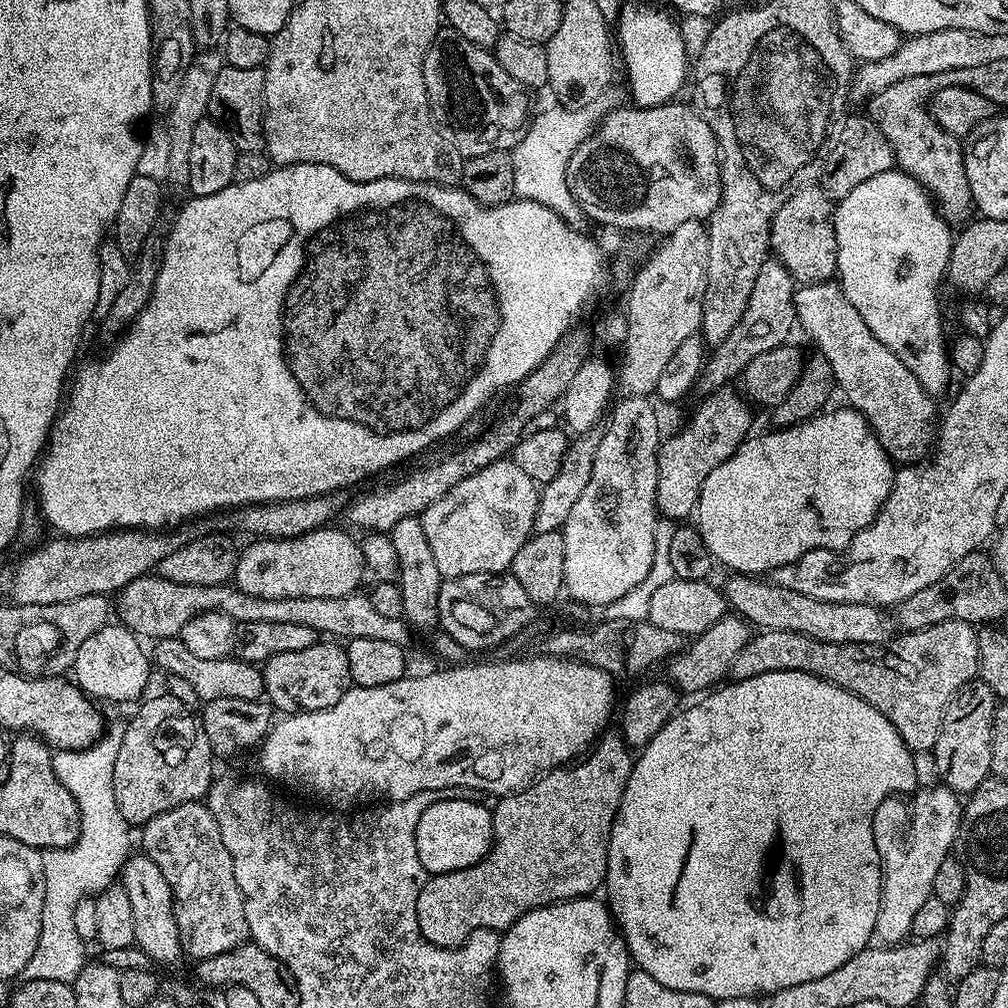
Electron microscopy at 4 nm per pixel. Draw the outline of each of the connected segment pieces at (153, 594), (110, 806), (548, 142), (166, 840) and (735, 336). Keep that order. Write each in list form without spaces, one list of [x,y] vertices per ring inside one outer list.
[[[159,574],[139,576],[134,582],[130,582],[118,593],[120,599],[120,620],[123,627],[131,632],[133,637],[143,638],[149,642],[158,640],[170,640],[179,637],[180,631],[194,618],[203,612],[221,612],[229,616],[237,625],[243,626],[250,622],[290,622],[297,626],[310,626],[318,634],[329,632],[329,637],[339,638],[341,641],[357,640],[358,638],[379,638],[382,642],[394,642],[394,646],[407,649],[408,643],[414,635],[408,621],[403,618],[386,618],[370,602],[370,598],[363,591],[357,590],[346,594],[342,598],[254,598],[254,594],[241,592],[231,583],[218,586],[186,586],[182,582],[170,582]]]
[[[109,723],[104,735],[95,740],[89,748],[73,752],[53,751],[52,765],[54,774],[58,774],[58,782],[62,782],[62,786],[66,786],[66,790],[88,788],[86,792],[90,792],[88,796],[92,800],[82,800],[79,838],[68,848],[50,848],[43,853],[46,898],[42,906],[42,930],[38,934],[38,947],[34,949],[30,962],[26,962],[24,967],[22,973],[24,980],[53,980],[63,984],[72,984],[76,981],[86,963],[86,957],[84,957],[86,941],[78,938],[78,930],[74,930],[76,907],[80,905],[81,900],[95,897],[101,891],[102,886],[113,883],[119,877],[120,870],[130,855],[130,849],[128,849],[130,826],[126,822],[126,818],[122,818],[122,810],[118,810],[118,802],[114,802],[114,758],[118,758],[118,746],[122,746],[123,733],[123,723]]]
[[[587,104],[579,110],[551,107],[531,117],[518,146],[511,149],[516,196],[521,200],[538,202],[554,210],[564,220],[576,222],[576,219],[581,219],[582,213],[566,186],[566,166],[578,145],[593,135],[602,119],[602,112],[599,112],[596,104]]]
[[[186,802],[182,806],[174,806],[174,810],[166,810],[166,814],[158,814],[143,825],[140,840],[144,843],[143,855],[149,856],[158,865],[158,870],[170,882],[170,890],[174,894],[174,914],[178,922],[178,934],[189,957],[199,962],[214,954],[226,954],[226,950],[234,950],[249,939],[246,926],[246,910],[244,895],[238,890],[238,882],[234,882],[234,866],[230,858],[230,850],[226,850],[226,842],[222,842],[222,834],[218,831],[218,822],[214,822],[214,814],[207,803]]]
[[[769,258],[758,270],[758,278],[754,282],[754,290],[750,294],[750,302],[734,330],[726,334],[724,341],[715,345],[707,355],[704,362],[704,369],[700,372],[700,377],[696,379],[695,391],[701,397],[711,396],[714,392],[719,392],[725,386],[737,379],[744,367],[758,354],[766,354],[766,350],[774,350],[778,345],[785,343],[788,336],[797,327],[796,307],[794,298],[798,284],[793,280],[790,270],[786,268],[782,261]]]

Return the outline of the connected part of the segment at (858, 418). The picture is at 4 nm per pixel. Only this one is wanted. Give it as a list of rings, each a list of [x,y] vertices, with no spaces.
[[[851,406],[843,407],[836,408],[833,412],[828,412],[829,410],[821,411],[800,424],[777,427],[775,430],[771,430],[772,432],[766,433],[765,436],[753,435],[740,445],[733,456],[726,458],[726,462],[722,462],[722,466],[718,466],[718,470],[713,470],[710,478],[706,478],[706,482],[702,482],[700,497],[696,503],[694,513],[694,524],[700,533],[702,542],[706,542],[713,561],[720,563],[721,560],[726,567],[732,568],[728,570],[736,574],[768,574],[771,573],[773,568],[786,566],[790,562],[802,558],[810,550],[818,550],[819,548],[839,550],[845,548],[863,528],[870,527],[892,489],[894,462],[886,454],[882,442],[878,442],[878,438],[872,433],[868,419]]]

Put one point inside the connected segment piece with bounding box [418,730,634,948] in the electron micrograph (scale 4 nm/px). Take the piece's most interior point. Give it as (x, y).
(550, 841)

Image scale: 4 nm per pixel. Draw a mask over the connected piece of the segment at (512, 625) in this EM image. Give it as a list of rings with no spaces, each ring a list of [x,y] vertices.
[[[510,572],[449,577],[440,585],[439,627],[470,652],[510,639],[533,620],[534,611],[536,605]]]

